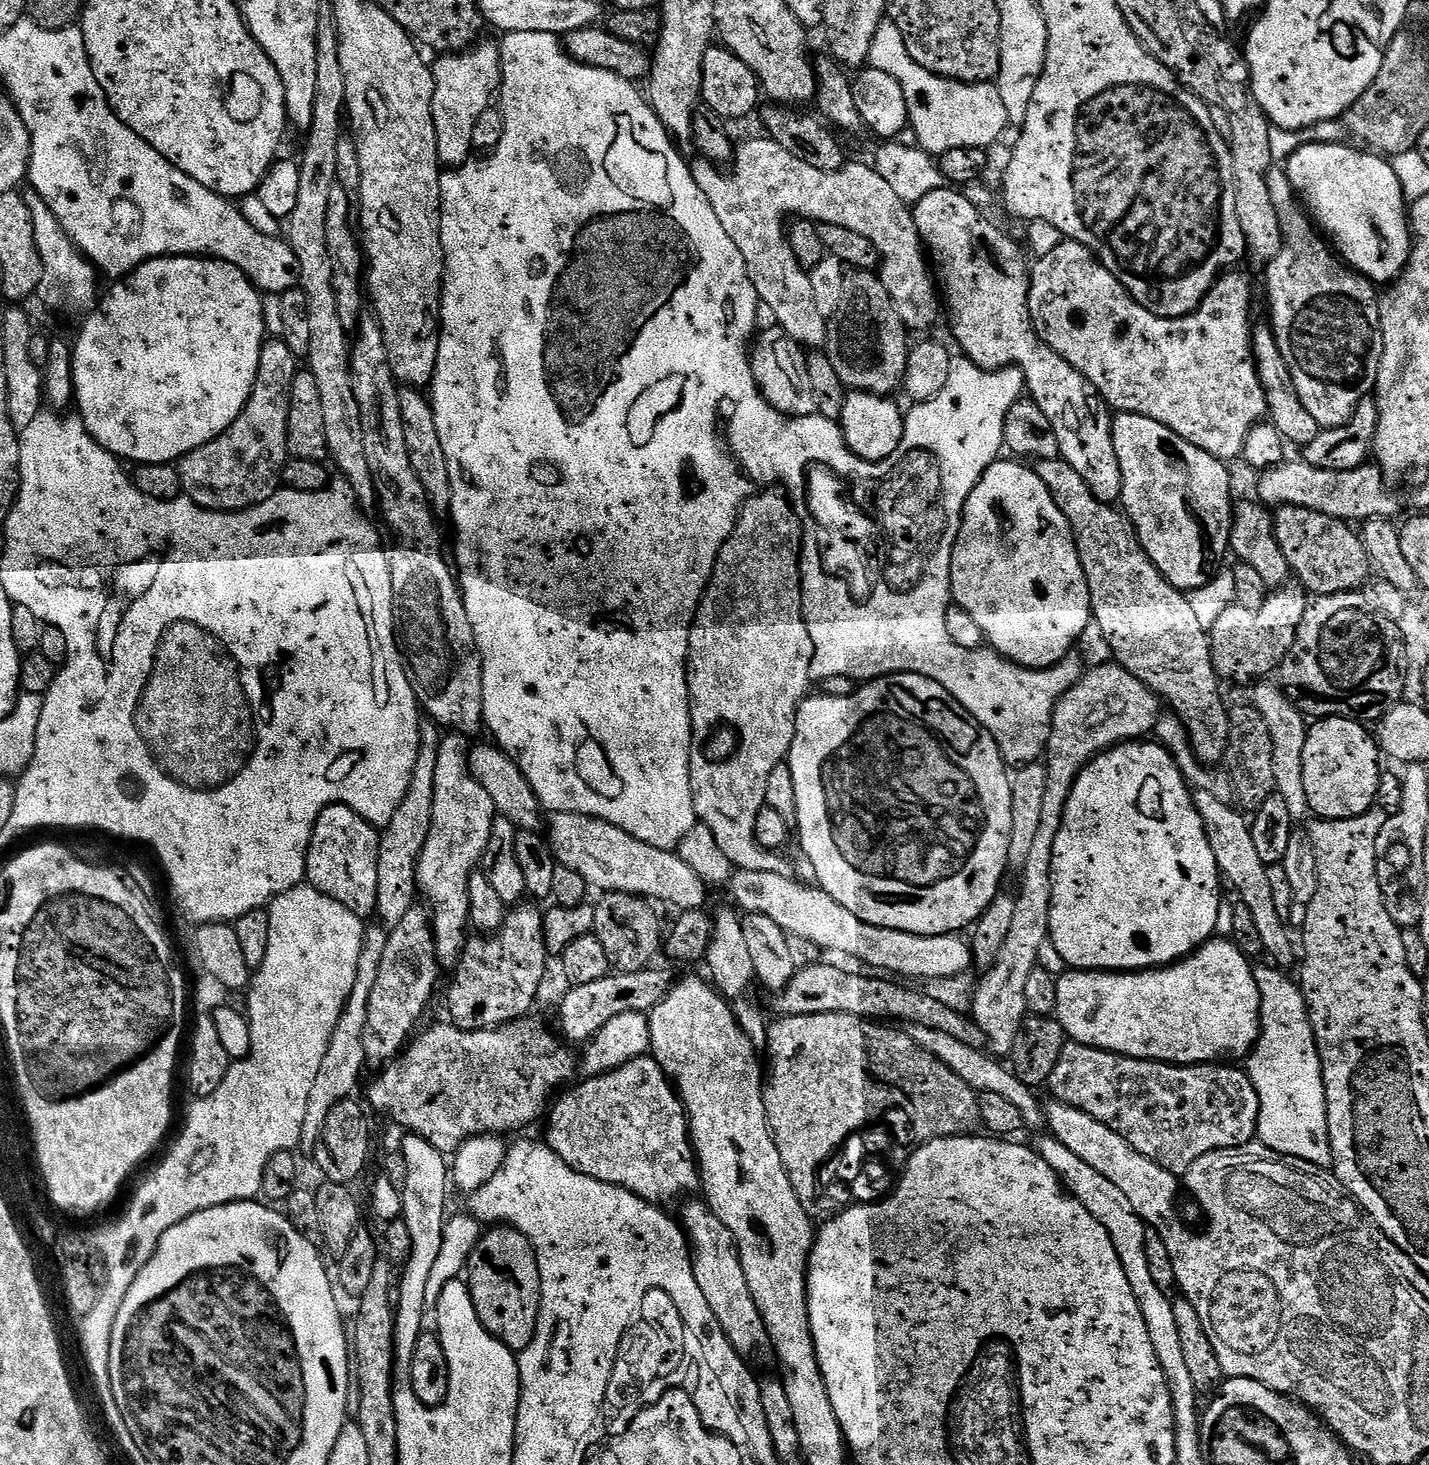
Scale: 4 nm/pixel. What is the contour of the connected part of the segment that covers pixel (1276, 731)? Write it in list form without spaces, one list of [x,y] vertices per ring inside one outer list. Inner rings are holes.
[[[1260,682],[1253,687],[1256,689],[1252,692],[1251,703],[1262,714],[1262,718],[1266,718],[1266,726],[1270,726],[1270,740],[1274,742],[1276,792],[1286,798],[1292,820],[1300,822],[1310,812],[1306,800],[1306,781],[1302,776],[1302,750],[1306,750],[1309,725],[1304,724],[1305,713],[1293,701],[1293,705],[1288,701],[1289,693],[1279,683],[1268,683],[1272,682]]]

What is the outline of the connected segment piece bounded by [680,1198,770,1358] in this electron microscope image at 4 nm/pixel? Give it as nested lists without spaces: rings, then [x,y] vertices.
[[[696,1198],[683,1201],[685,1204],[680,1208],[680,1220],[684,1223],[682,1228],[690,1245],[694,1279],[698,1281],[698,1287],[702,1289],[702,1295],[706,1297],[710,1310],[714,1310],[714,1318],[718,1318],[718,1326],[722,1326],[730,1346],[734,1346],[738,1355],[751,1358],[759,1352],[767,1353],[770,1348],[768,1335],[761,1315],[758,1314],[758,1308],[754,1306],[750,1286],[746,1286],[742,1258],[734,1234],[730,1234],[730,1230],[722,1226],[722,1222],[703,1199],[692,1199]]]

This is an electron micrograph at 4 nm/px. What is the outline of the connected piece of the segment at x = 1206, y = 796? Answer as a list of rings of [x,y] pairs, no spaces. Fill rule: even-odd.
[[[1197,791],[1194,799],[1198,814],[1204,823],[1206,838],[1210,842],[1210,850],[1214,850],[1216,865],[1220,868],[1223,879],[1227,883],[1229,880],[1240,891],[1239,899],[1244,901],[1247,909],[1251,911],[1255,925],[1258,926],[1258,931],[1262,936],[1264,951],[1268,956],[1272,955],[1271,963],[1288,970],[1292,964],[1291,934],[1293,933],[1286,921],[1278,914],[1277,908],[1274,907],[1274,894],[1270,890],[1268,877],[1269,865],[1262,862],[1258,850],[1254,847],[1249,821],[1231,803],[1230,805],[1223,804],[1212,792],[1199,793]]]

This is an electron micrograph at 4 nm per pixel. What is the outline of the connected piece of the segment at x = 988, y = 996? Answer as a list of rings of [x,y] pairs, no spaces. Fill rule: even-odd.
[[[1115,662],[1103,664],[1101,668],[1088,668],[1079,682],[1056,703],[1046,749],[1048,777],[1042,818],[1022,870],[1021,876],[1024,877],[1020,880],[1020,892],[1015,893],[1014,923],[1010,926],[1006,946],[1002,946],[996,965],[983,973],[984,981],[976,988],[970,1011],[971,1019],[980,1027],[987,1047],[997,1057],[1004,1058],[1011,1053],[1014,1038],[1018,1038],[1018,1030],[1030,1012],[1028,983],[1032,980],[1032,971],[1037,971],[1042,942],[1049,937],[1054,838],[1058,838],[1074,782],[1080,771],[1100,753],[1118,744],[1139,741],[1147,737],[1144,736],[1147,732],[1148,735],[1155,733],[1162,715],[1160,704],[1162,708],[1161,697]]]

